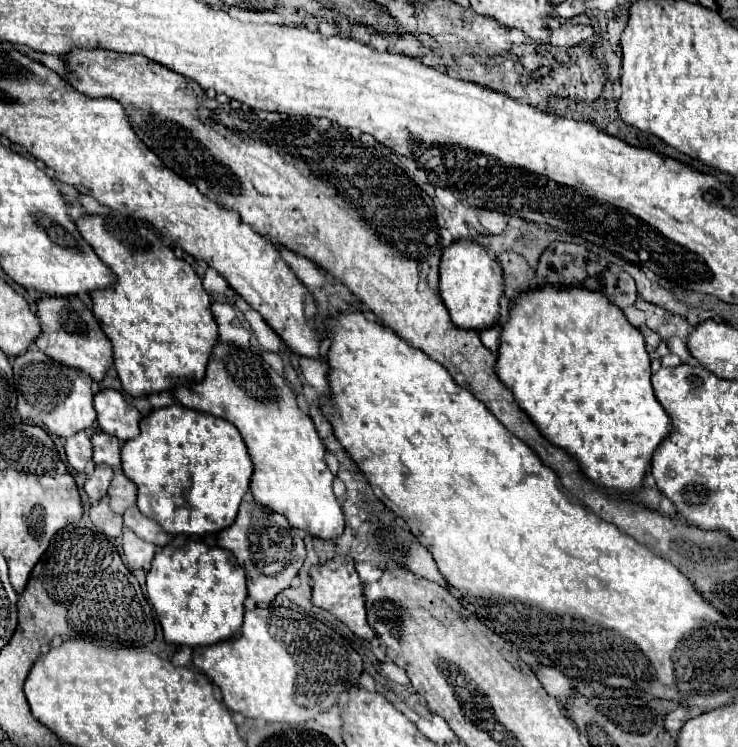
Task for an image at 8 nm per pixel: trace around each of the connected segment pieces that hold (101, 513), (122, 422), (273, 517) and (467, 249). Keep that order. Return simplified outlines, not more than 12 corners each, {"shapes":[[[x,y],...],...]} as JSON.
{"shapes":[[[104,496],[90,510],[96,530],[122,536],[122,516],[114,514]],[[122,392],[94,396],[102,432],[120,442],[138,436],[140,412]],[[242,500],[218,532],[248,578],[248,596],[270,604],[306,558],[290,522]],[[472,240],[440,258],[440,298],[454,324],[498,318],[502,268]]]}

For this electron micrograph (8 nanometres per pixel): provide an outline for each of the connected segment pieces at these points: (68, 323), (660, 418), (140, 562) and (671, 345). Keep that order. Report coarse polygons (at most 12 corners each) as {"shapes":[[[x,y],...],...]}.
{"shapes":[[[40,296],[34,344],[100,382],[112,344],[78,296]],[[528,288],[496,374],[602,488],[642,484],[670,418],[606,296]],[[124,530],[128,568],[148,568],[156,546]],[[680,338],[668,340],[668,350],[680,356],[682,362],[688,358],[688,350]]]}

